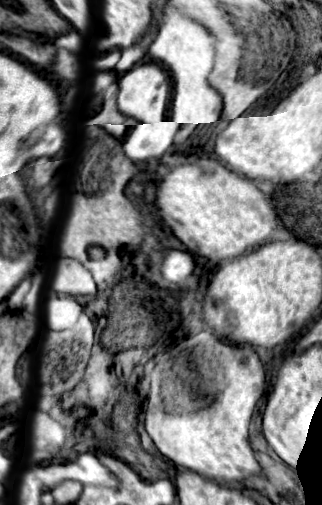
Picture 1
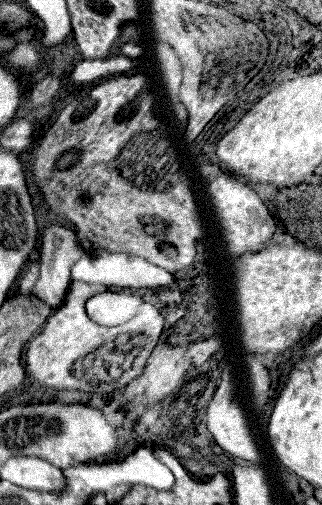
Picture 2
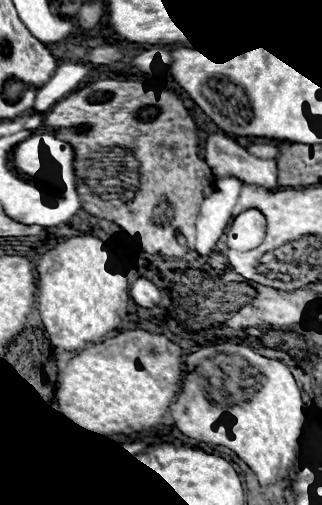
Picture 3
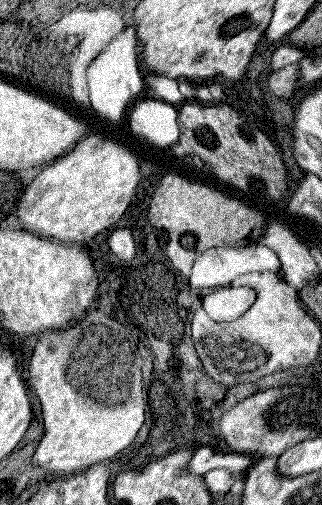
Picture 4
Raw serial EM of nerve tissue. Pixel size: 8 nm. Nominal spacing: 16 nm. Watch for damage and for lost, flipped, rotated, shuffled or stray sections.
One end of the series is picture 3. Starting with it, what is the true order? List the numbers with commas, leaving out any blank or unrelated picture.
3, 2, 1, 4

